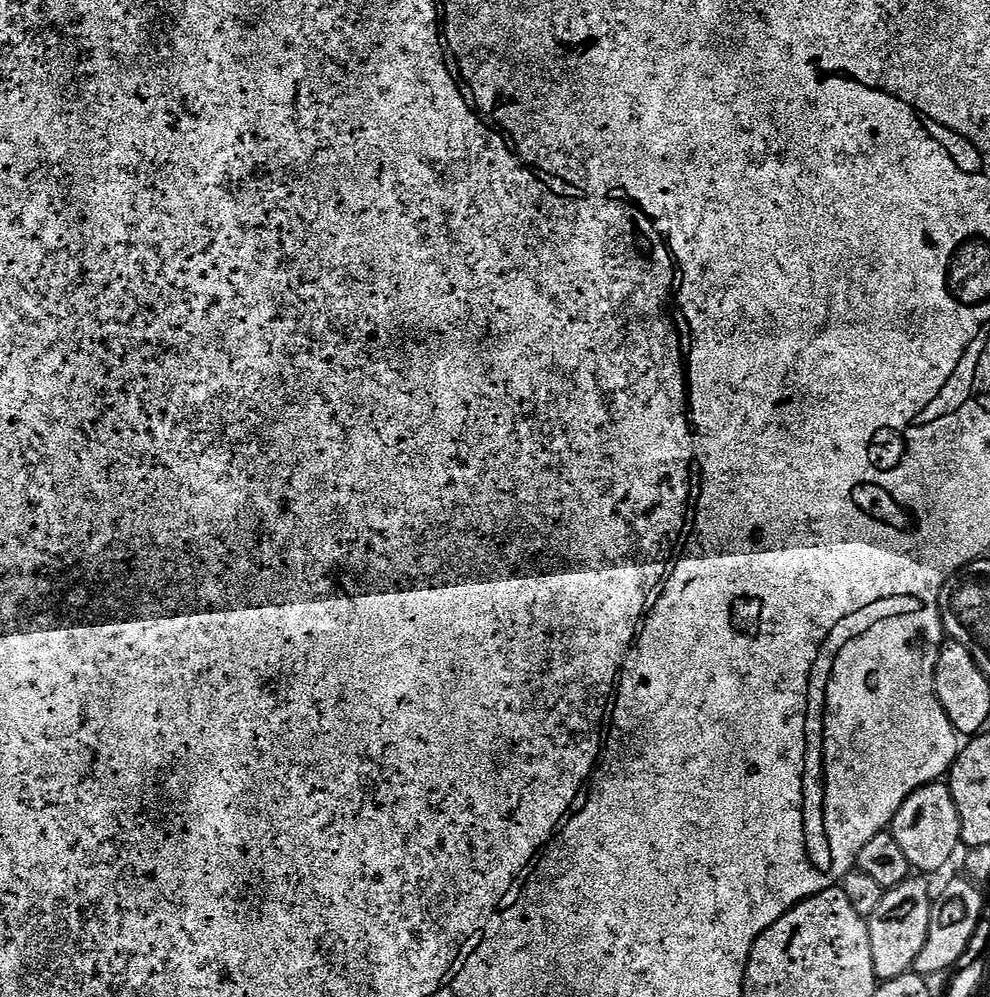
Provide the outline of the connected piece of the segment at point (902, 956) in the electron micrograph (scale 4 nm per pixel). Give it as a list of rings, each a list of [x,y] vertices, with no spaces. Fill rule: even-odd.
[[[914,876],[896,888],[889,889],[889,897],[902,898],[888,910],[869,917],[871,930],[871,952],[874,954],[875,974],[879,981],[893,980],[907,975],[914,967],[915,960],[924,949],[928,930],[934,917],[934,905],[930,896],[930,886],[920,876]]]

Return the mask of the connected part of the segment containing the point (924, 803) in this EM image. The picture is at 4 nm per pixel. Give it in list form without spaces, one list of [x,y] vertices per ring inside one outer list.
[[[944,782],[926,784],[917,792],[910,793],[890,825],[892,837],[898,846],[902,846],[902,854],[906,854],[909,865],[920,874],[936,872],[951,862],[956,847],[962,844],[960,829],[960,815],[952,790]]]

